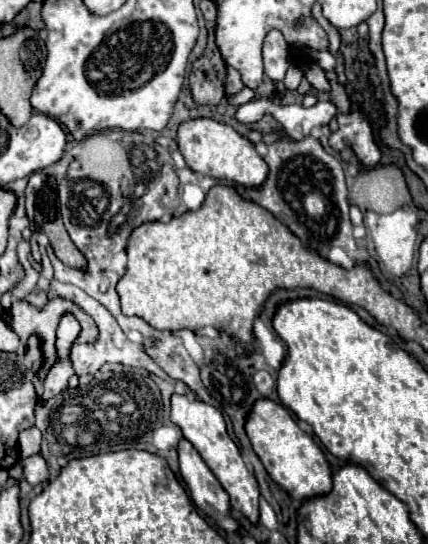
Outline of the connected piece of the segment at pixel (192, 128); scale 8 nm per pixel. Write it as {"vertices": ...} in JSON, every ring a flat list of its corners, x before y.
{"vertices":[[191,119,181,123,177,131,177,145,189,169,207,177,233,181,243,187,261,187,269,175,267,163,255,153,249,139,241,137,233,127,213,119]]}

